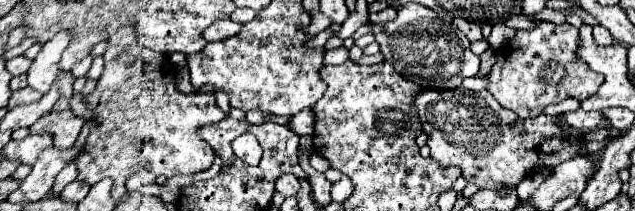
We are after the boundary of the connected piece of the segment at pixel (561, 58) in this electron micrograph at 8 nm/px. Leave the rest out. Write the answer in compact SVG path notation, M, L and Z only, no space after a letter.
M539 23L535 29L517 31L517 35L505 45L503 57L497 59L489 73L489 91L501 107L511 109L517 117L537 117L551 103L561 103L569 97L583 101L597 93L603 79L587 63L575 55L577 29L571 25Z

